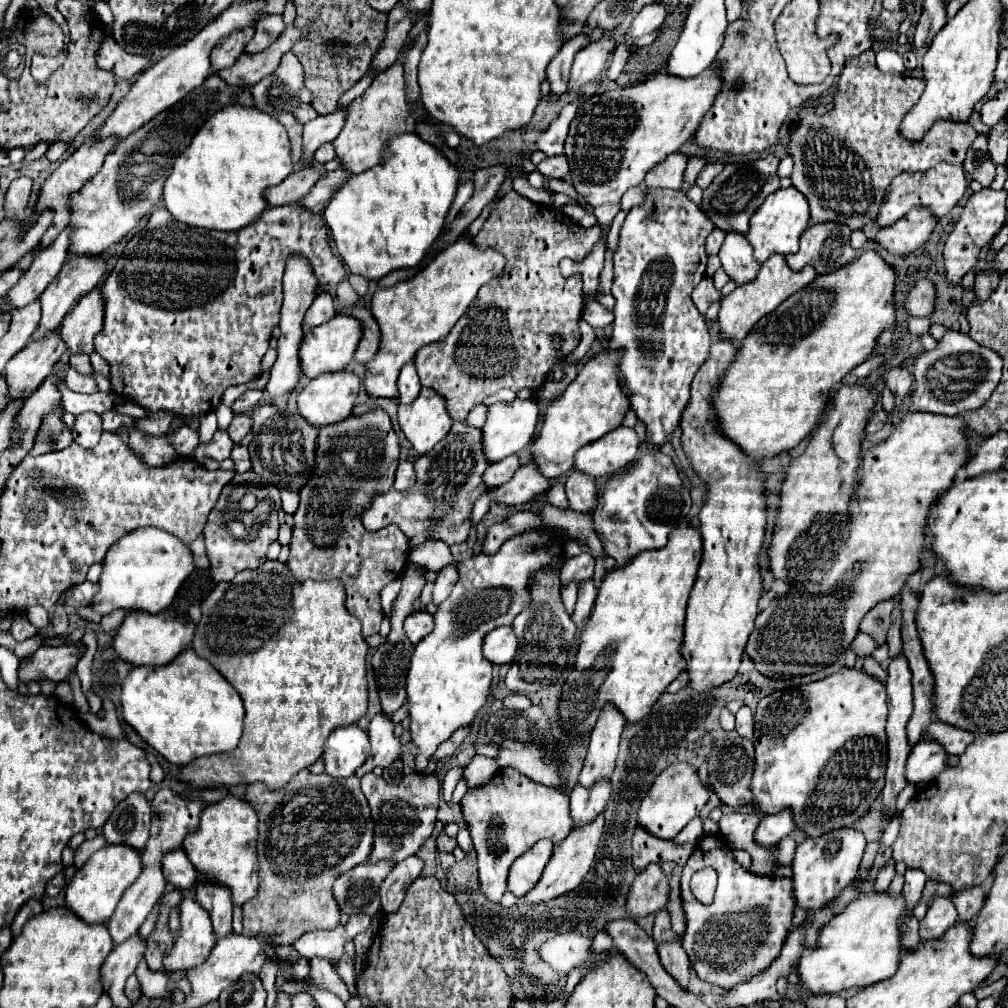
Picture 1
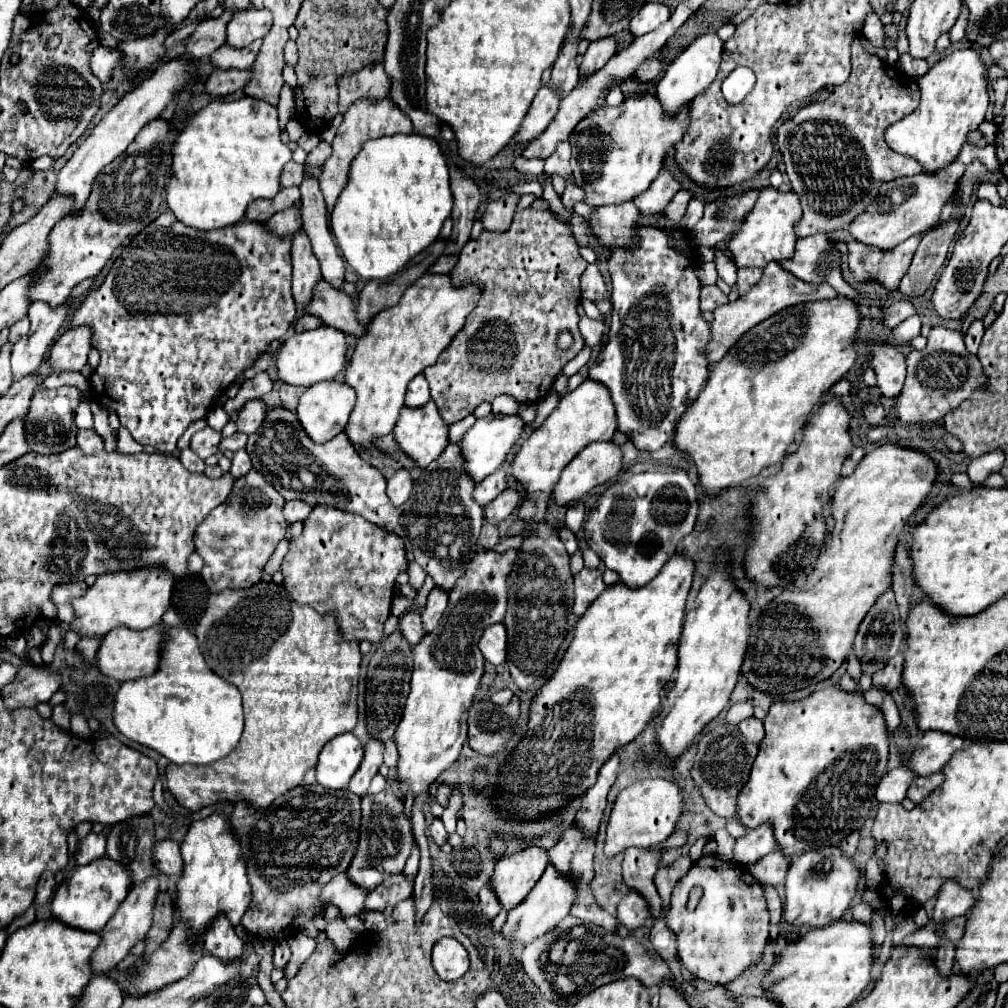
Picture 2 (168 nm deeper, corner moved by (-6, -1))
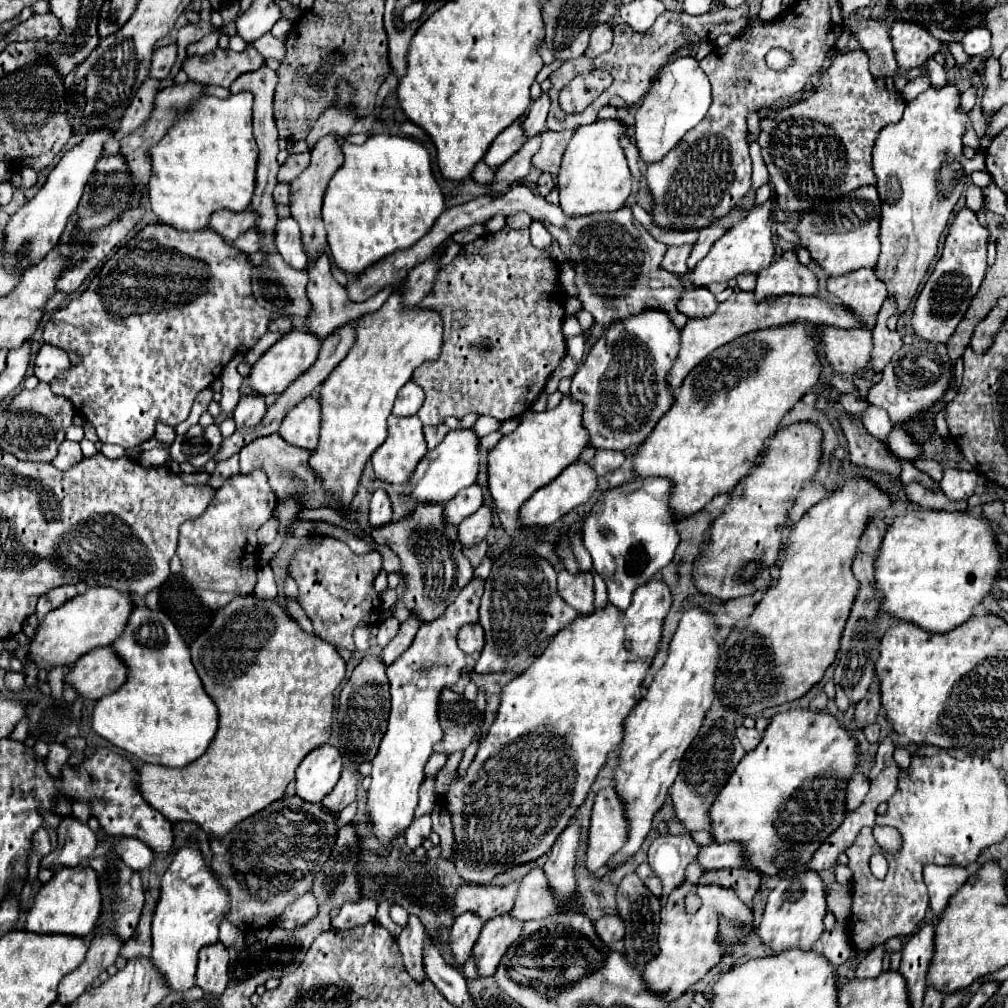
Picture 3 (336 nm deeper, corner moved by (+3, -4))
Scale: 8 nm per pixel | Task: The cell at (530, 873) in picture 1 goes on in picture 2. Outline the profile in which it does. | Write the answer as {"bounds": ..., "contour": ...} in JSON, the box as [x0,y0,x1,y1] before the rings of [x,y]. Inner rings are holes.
{"bounds":[492,847,548,909],"contour":[[[530,847],[514,857],[496,863],[492,885],[502,899],[504,909],[516,907],[538,883],[548,865],[548,851],[540,847]]]}

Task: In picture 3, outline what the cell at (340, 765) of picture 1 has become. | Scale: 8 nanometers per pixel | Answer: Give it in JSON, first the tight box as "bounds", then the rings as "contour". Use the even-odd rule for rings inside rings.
{"bounds":[295,744,343,802],"contour":[[[323,744],[309,752],[295,774],[295,794],[305,802],[321,802],[337,784],[343,760],[337,748]]]}

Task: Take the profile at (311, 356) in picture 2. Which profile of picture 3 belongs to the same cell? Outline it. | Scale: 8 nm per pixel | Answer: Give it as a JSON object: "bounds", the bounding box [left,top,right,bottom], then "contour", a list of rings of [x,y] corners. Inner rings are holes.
{"bounds":[249,330,321,396],"contour":[[[293,330],[289,332],[289,336],[283,336],[279,342],[275,342],[253,366],[249,372],[249,388],[259,394],[259,396],[267,396],[267,394],[281,394],[285,392],[285,388],[297,380],[309,366],[313,366],[313,362],[317,360],[317,352],[321,350],[321,342],[309,334],[309,332],[299,332]]]}

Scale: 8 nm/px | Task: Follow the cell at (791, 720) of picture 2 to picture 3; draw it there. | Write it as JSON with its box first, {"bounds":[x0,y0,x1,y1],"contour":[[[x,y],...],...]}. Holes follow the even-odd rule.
{"bounds":[709,708,859,876],"contour":[[[797,708],[773,716],[761,744],[753,752],[747,752],[741,764],[737,764],[729,782],[709,808],[709,832],[713,840],[719,844],[739,842],[747,868],[767,876],[805,866],[813,852],[825,842],[825,836],[845,818],[845,784],[859,770],[857,760],[853,734],[843,730],[831,714]]]}

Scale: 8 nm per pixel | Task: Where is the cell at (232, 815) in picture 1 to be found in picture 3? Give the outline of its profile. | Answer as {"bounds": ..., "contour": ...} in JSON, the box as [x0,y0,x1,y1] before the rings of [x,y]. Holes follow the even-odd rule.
{"bounds":[151,842,229,992],"contour":[[[189,842],[179,848],[161,880],[161,898],[153,914],[151,934],[151,962],[171,990],[183,992],[195,986],[197,954],[201,948],[217,942],[219,922],[225,920],[225,908],[229,908],[229,896],[225,896],[225,888],[217,884],[217,876],[213,876],[213,870],[205,864],[199,844]]]}

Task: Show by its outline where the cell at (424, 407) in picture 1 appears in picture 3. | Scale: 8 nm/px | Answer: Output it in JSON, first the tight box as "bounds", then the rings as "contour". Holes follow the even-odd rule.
{"bounds":[371,414,427,484],"contour":[[[391,414],[387,418],[387,432],[389,432],[387,440],[371,456],[371,464],[377,480],[389,482],[389,484],[405,484],[405,480],[409,480],[409,472],[413,472],[413,468],[417,466],[417,460],[421,460],[421,456],[425,456],[427,452],[427,444],[421,428],[423,424],[417,416],[397,418]]]}

